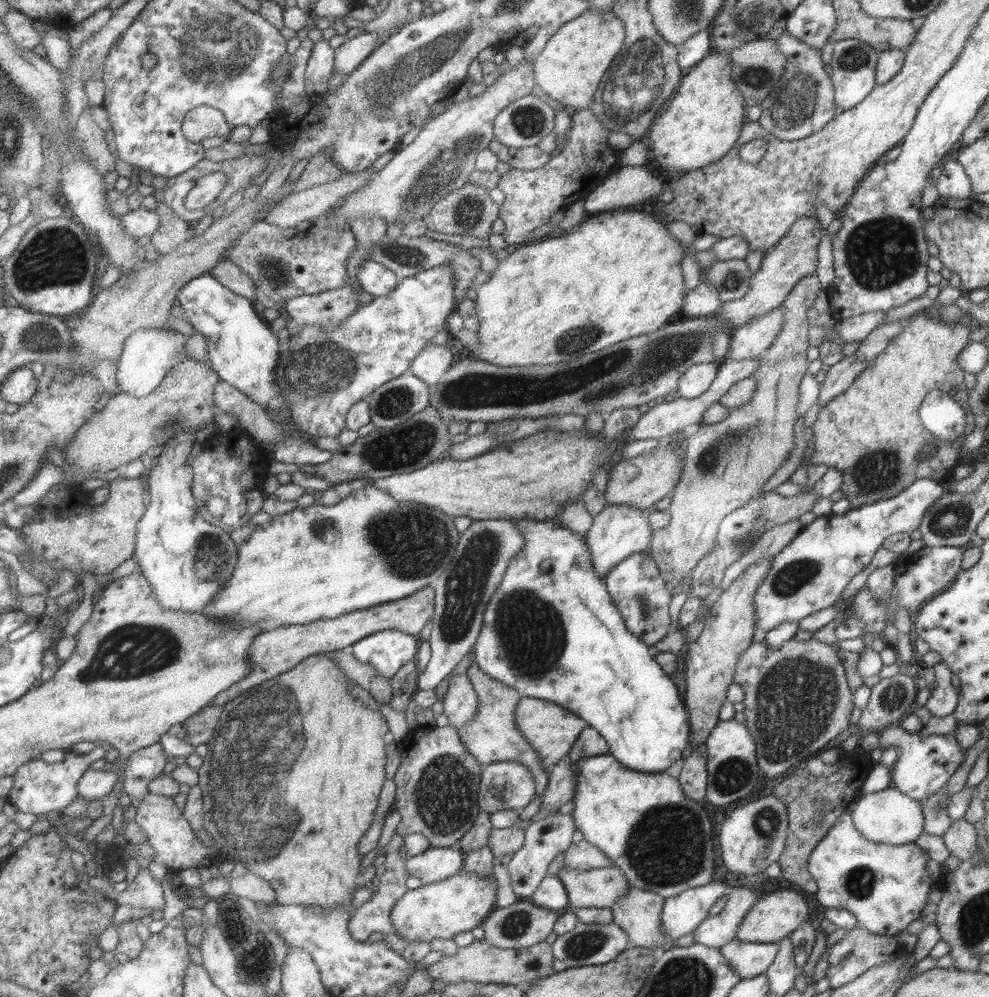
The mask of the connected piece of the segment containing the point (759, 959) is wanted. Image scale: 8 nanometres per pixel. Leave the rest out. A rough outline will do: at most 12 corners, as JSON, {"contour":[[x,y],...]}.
{"contour":[[731,940],[719,954],[739,978],[764,973],[777,942]]}

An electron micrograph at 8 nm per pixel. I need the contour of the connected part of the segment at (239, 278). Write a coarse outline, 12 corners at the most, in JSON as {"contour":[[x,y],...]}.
{"contour":[[231,259],[210,274],[233,292],[257,301],[256,280]]}

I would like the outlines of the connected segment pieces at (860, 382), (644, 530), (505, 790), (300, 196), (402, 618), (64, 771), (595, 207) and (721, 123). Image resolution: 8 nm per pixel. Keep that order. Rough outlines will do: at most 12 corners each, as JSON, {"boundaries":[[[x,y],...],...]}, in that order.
{"boundaries":[[[921,312],[825,404],[808,465],[850,508],[952,478],[925,394],[963,410],[971,328]],[[605,505],[583,534],[601,578],[647,551],[648,511]],[[512,760],[481,766],[478,810],[523,808],[531,772]],[[346,172],[339,180],[287,195],[267,214],[295,228],[326,214],[361,190],[376,172]],[[431,585],[393,603],[263,630],[250,675],[209,705],[225,706],[314,654],[349,650],[375,632],[417,636]],[[106,747],[27,762],[7,795],[19,811],[64,812]],[[621,166],[583,197],[583,214],[666,196],[645,166]],[[727,55],[680,78],[644,137],[686,173],[733,146],[747,108]]]}

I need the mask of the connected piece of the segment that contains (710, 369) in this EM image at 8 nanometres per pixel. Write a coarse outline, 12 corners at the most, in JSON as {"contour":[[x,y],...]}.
{"contour":[[717,361],[694,364],[679,377],[679,397],[692,400],[715,379]]}

